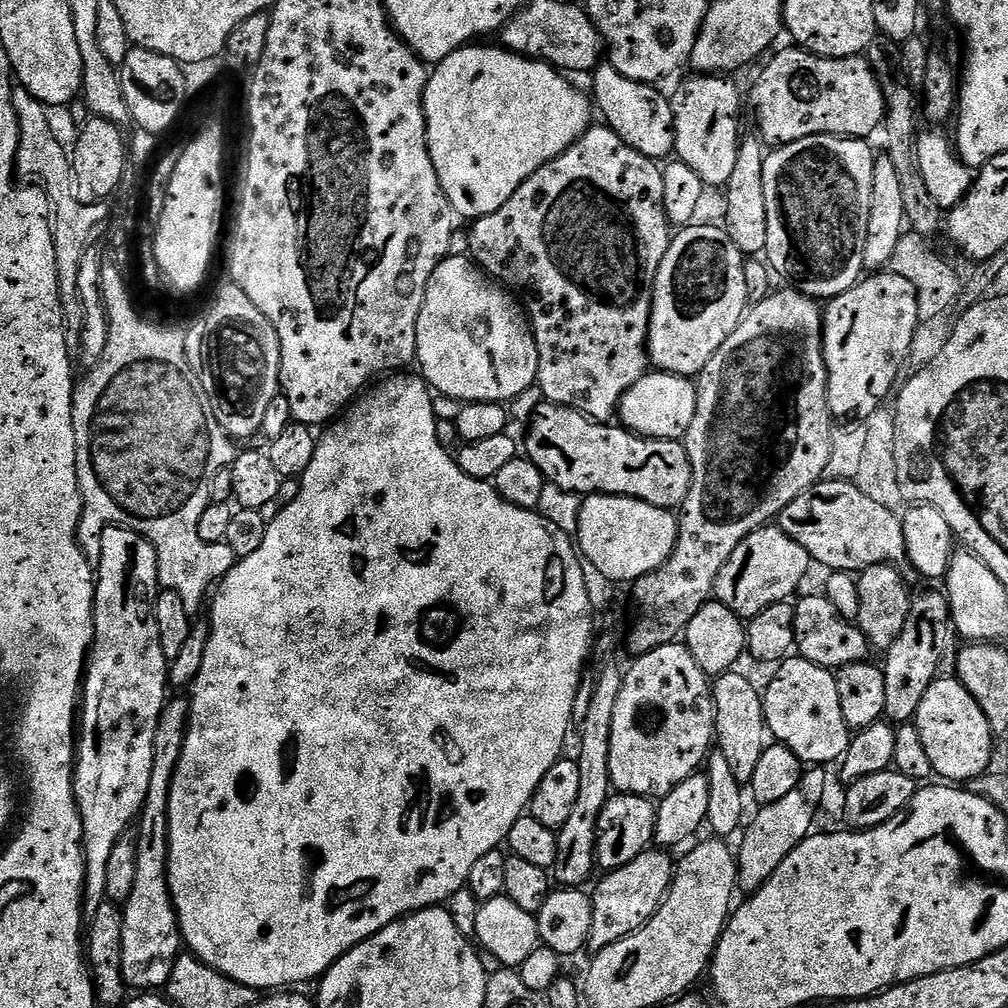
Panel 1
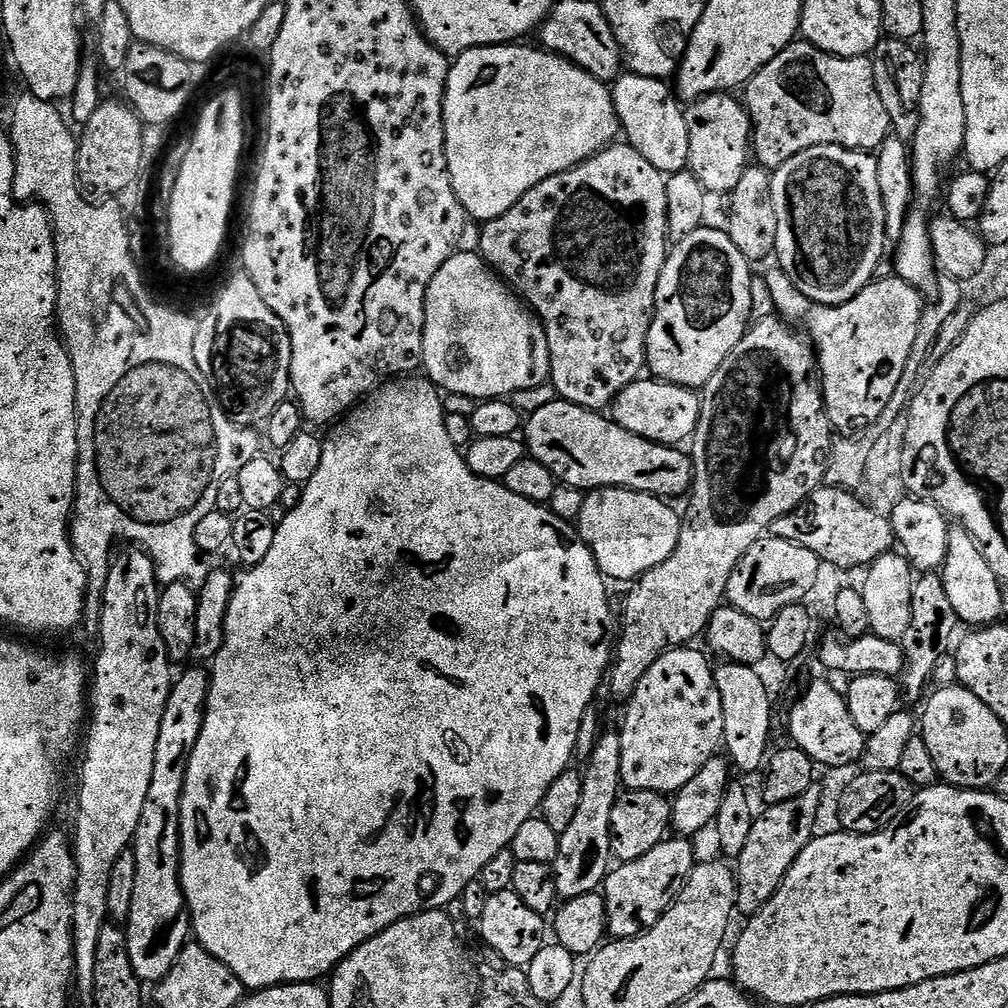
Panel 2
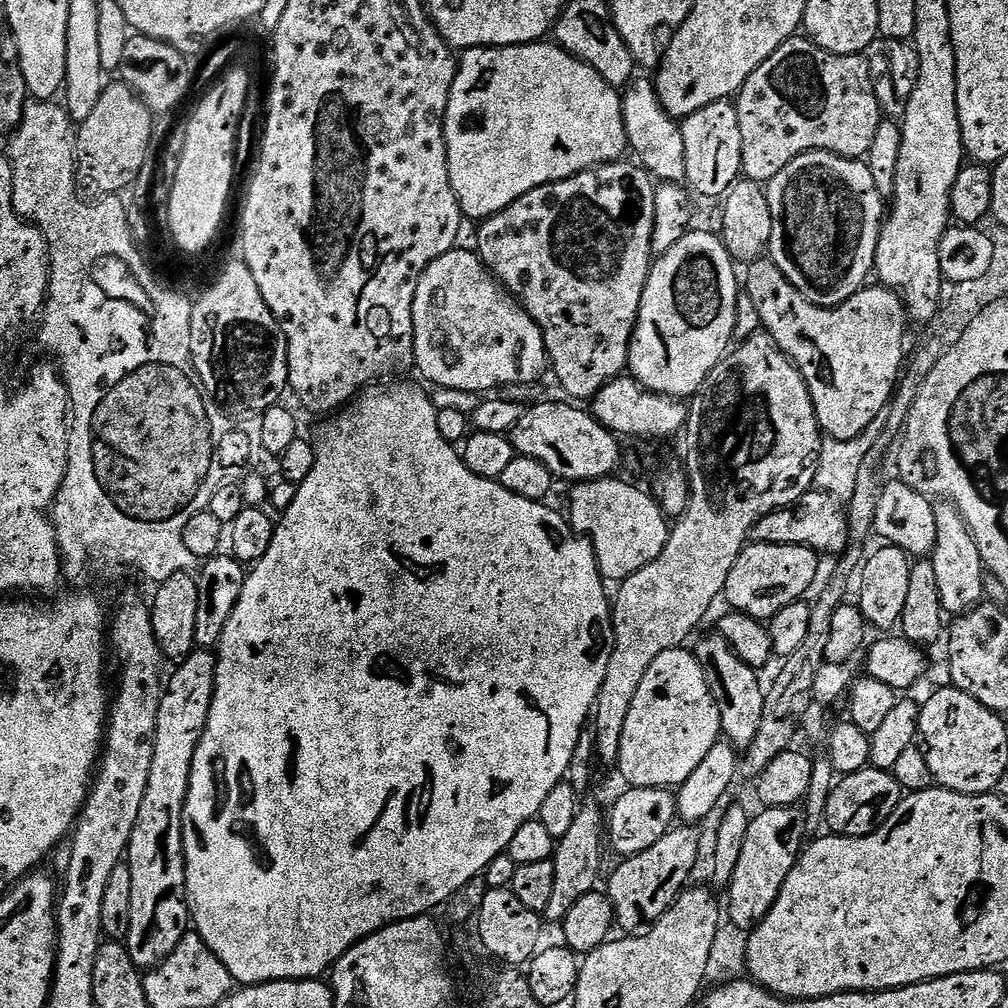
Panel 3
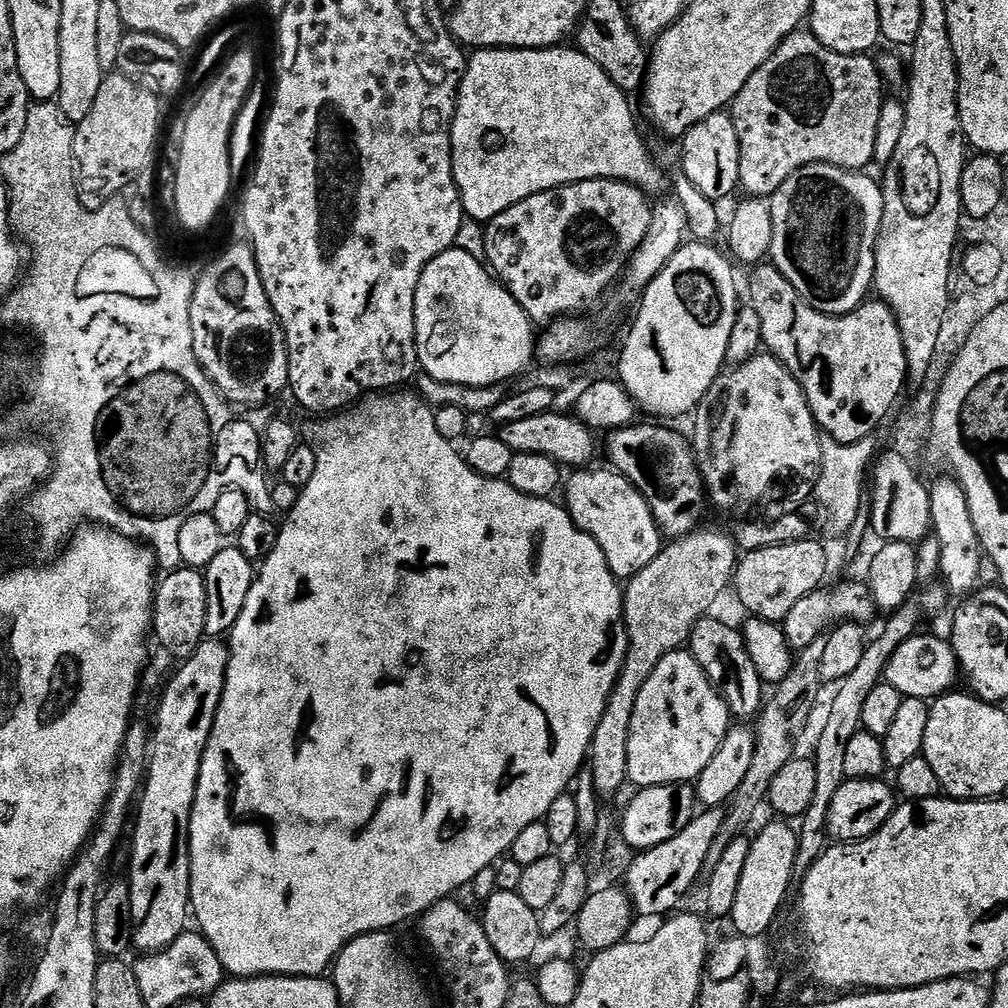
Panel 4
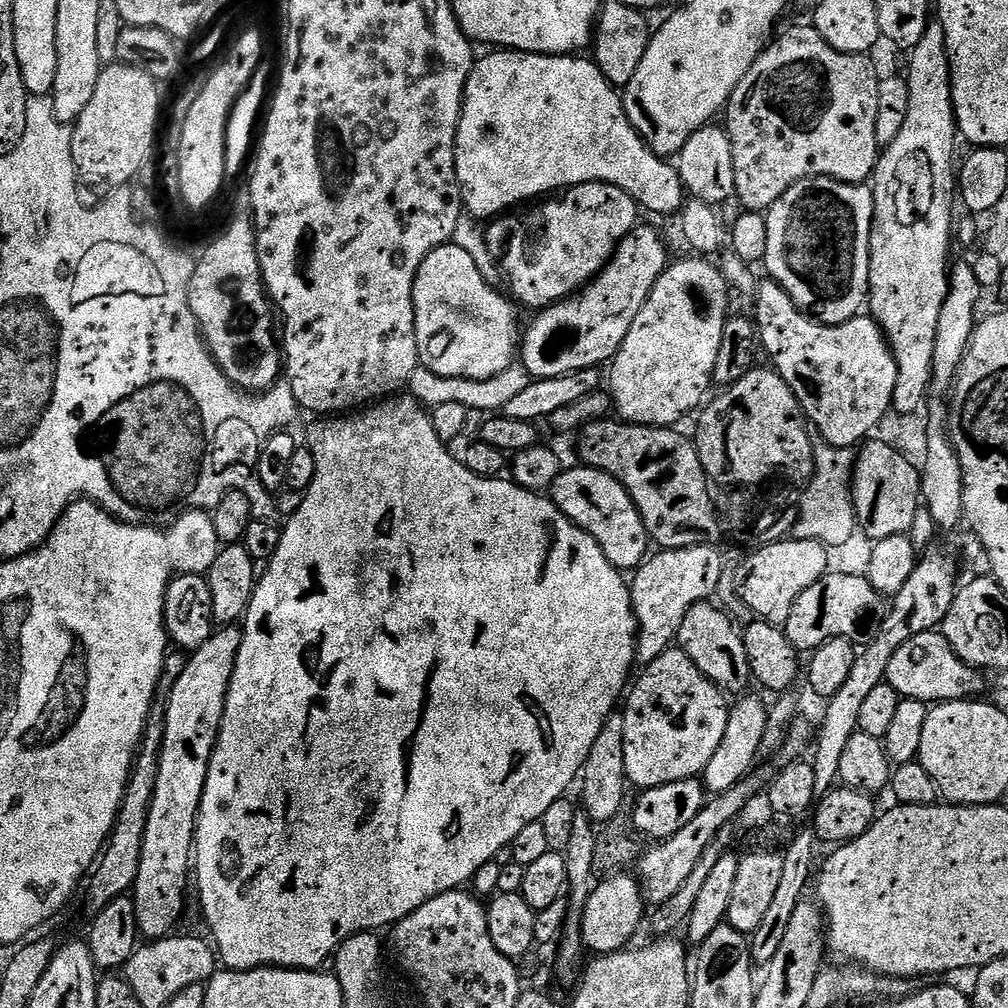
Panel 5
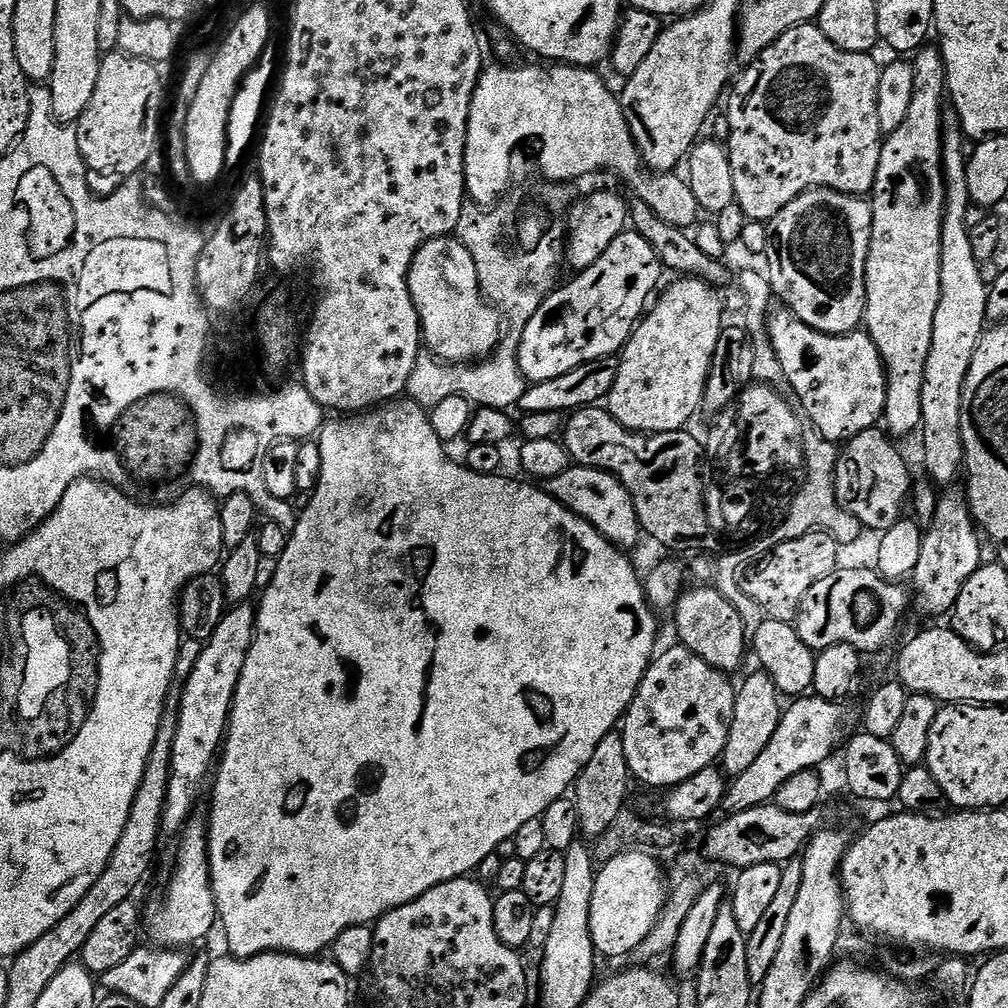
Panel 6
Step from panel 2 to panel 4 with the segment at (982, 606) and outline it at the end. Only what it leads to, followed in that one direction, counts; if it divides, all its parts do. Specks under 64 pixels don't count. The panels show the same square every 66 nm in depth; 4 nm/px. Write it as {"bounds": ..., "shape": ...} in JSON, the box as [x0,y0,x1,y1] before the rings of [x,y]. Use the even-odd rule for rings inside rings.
{"bounds":[928,474,982,594],"shape":[[[945,474],[928,488],[930,514],[932,515],[931,531],[942,546],[940,555],[940,573],[949,593],[964,592],[968,594],[977,587],[978,562],[982,555],[980,539],[974,530],[974,518],[970,518],[970,506],[962,486],[951,475]]]}

